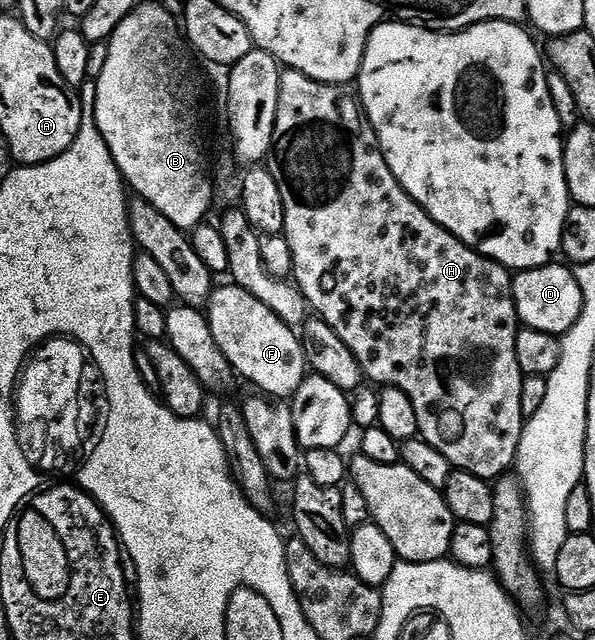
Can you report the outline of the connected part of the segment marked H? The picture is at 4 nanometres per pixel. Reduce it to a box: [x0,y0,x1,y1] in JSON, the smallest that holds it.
[269,70,524,480]

